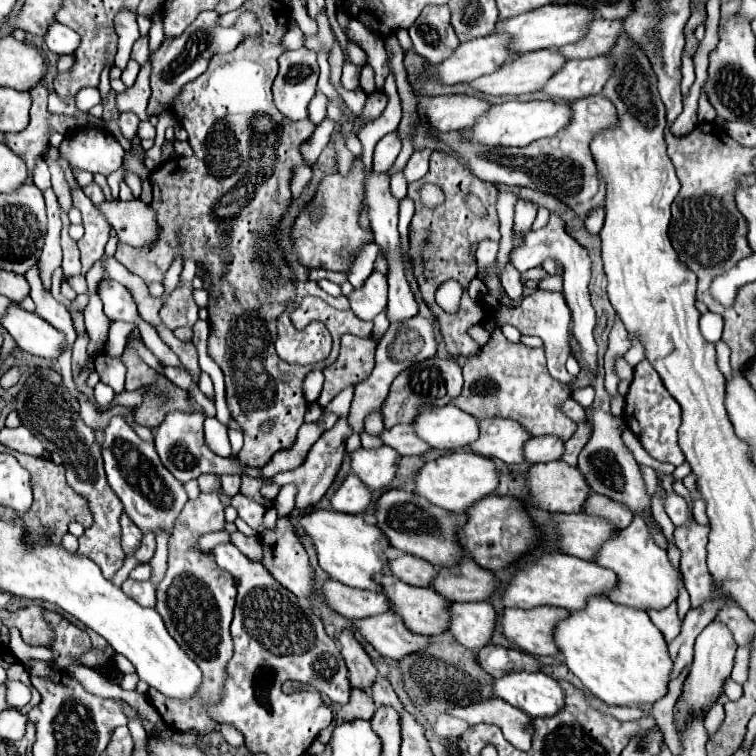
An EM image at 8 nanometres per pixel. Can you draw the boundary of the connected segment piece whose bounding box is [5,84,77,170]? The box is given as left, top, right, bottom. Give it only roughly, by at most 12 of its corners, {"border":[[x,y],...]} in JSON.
{"border":[[47,88],[31,90],[31,122],[5,134],[7,146],[27,160],[49,146],[49,128],[64,136],[76,129],[74,116],[47,110]]}

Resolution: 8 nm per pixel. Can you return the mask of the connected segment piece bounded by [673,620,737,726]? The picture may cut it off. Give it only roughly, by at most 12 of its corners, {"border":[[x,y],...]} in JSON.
{"border":[[721,622],[695,640],[695,658],[673,708],[681,726],[723,694],[735,644]]}

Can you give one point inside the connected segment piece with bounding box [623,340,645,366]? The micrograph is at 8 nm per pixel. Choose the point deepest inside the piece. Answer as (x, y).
(637, 353)

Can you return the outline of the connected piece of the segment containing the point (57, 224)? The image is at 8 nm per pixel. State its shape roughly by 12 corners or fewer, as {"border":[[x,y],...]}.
{"border":[[53,188],[47,202],[45,246],[37,260],[41,284],[49,292],[51,276],[61,266],[61,216]]}

